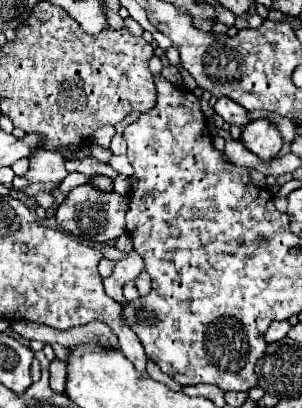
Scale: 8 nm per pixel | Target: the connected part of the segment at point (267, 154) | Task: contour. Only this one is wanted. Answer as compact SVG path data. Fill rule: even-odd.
M255 119L243 127L241 143L245 143L245 147L249 147L249 151L253 151L259 159L271 161L281 151L283 139L273 121Z

